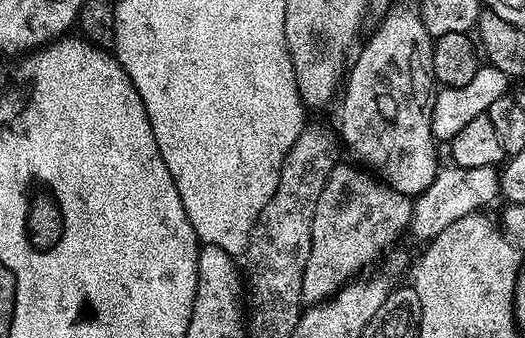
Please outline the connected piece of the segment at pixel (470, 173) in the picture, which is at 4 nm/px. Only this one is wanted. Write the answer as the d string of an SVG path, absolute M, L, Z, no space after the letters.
M448 166L449 168L442 167L440 171L438 171L437 177L433 179L433 182L429 189L427 189L425 192L422 192L420 196L416 197L412 201L411 204L411 232L414 232L415 235L419 236L421 239L425 240L424 242L432 241L434 238L441 235L442 232L452 229L454 227L453 224L456 222L456 220L461 220L464 218L464 216L472 217L474 214L472 212L477 212L480 210L480 208L485 208L488 206L489 203L492 202L493 199L498 199L498 197L501 196L501 181L502 177L499 175L497 168L491 168L489 166L479 166L476 170L467 170L466 168L459 168L456 166Z

